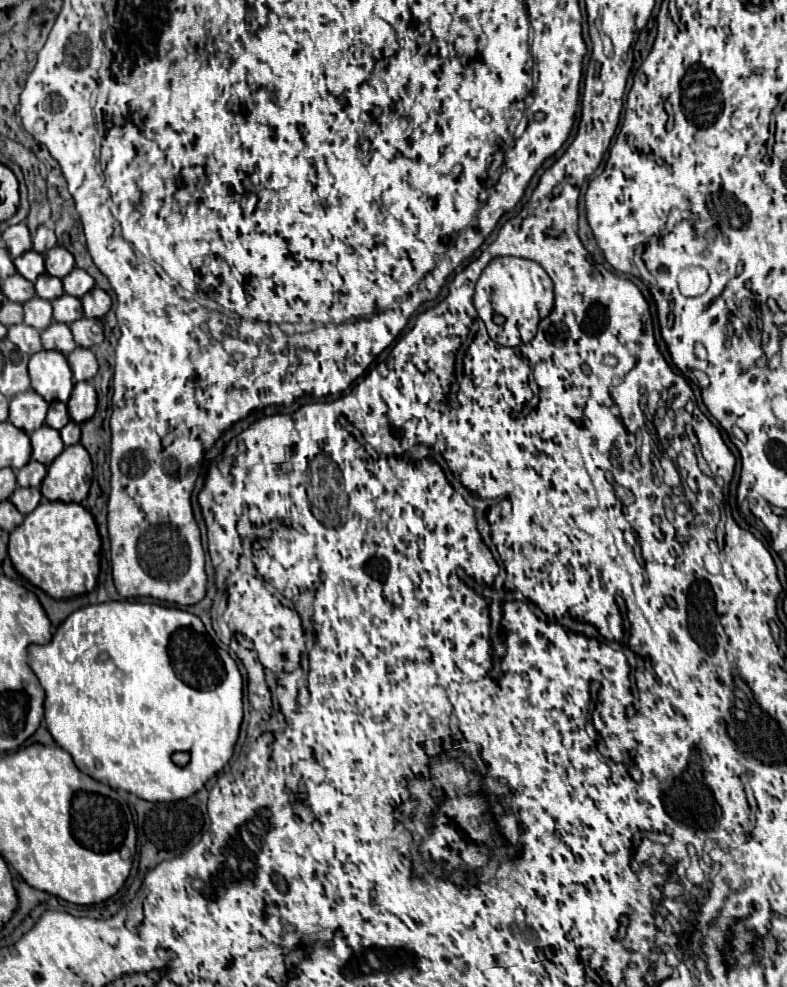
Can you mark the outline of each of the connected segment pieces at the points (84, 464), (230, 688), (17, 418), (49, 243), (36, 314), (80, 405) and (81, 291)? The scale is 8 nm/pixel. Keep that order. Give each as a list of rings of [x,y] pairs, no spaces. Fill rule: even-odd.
[[[78,443],[76,447],[66,447],[52,461],[40,491],[48,501],[82,503],[88,497],[90,481],[92,461],[88,451]]]
[[[106,601],[98,605],[88,605],[74,611],[62,621],[50,643],[30,645],[26,659],[30,669],[38,677],[42,689],[46,691],[44,719],[46,719],[50,735],[62,749],[66,749],[72,755],[80,771],[84,771],[86,775],[92,775],[92,779],[100,783],[108,783],[112,789],[124,789],[144,801],[154,801],[154,803],[186,799],[194,795],[196,791],[200,791],[204,783],[230,761],[234,753],[234,743],[238,739],[238,731],[242,723],[242,675],[236,667],[236,661],[228,655],[228,651],[220,649],[212,641],[212,637],[208,637],[202,621],[188,611],[182,611],[176,607],[152,605],[152,603],[130,603],[130,601]],[[174,751],[190,751],[192,753],[190,767],[176,767],[170,759]]]
[[[26,391],[26,393],[20,393],[16,395],[12,401],[10,401],[10,417],[8,421],[22,429],[24,433],[32,433],[36,431],[38,427],[44,425],[44,419],[46,419],[46,413],[48,413],[48,403],[36,393],[36,391]]]
[[[40,225],[38,231],[36,231],[36,235],[32,237],[32,249],[34,249],[36,253],[46,253],[46,251],[52,249],[54,245],[56,245],[56,235],[54,235],[54,231],[52,231],[50,227],[46,227],[46,225]]]
[[[32,297],[24,307],[24,323],[30,327],[36,327],[38,331],[44,331],[52,323],[52,305],[46,299]]]
[[[76,383],[68,399],[68,415],[74,423],[88,421],[96,411],[96,391],[90,383]]]
[[[72,269],[64,279],[62,279],[64,291],[72,297],[82,297],[94,287],[94,279],[84,271],[84,269]]]

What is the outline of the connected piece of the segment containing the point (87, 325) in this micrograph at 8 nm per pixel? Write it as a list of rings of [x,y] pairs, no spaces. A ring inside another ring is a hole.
[[[86,317],[72,323],[70,331],[74,335],[74,341],[80,347],[92,347],[92,345],[100,344],[104,340],[103,328],[99,321],[86,319]]]

